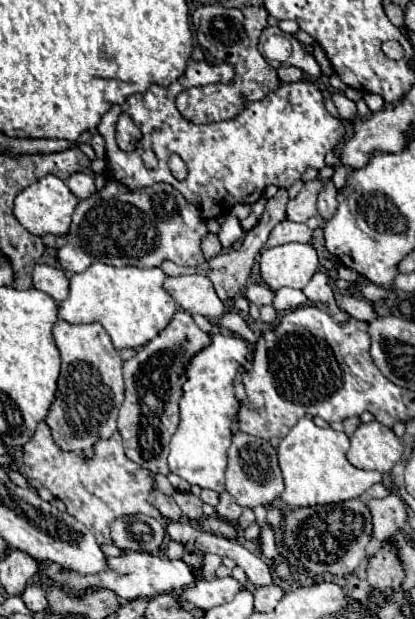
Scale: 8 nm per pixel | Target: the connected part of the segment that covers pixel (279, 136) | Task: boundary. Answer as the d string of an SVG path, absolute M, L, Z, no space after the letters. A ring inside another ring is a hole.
M188 59L184 75L168 85L152 85L146 93L130 95L122 105L112 105L98 123L98 133L106 141L106 177L126 185L130 191L152 187L154 183L170 183L176 187L188 203L192 203L204 221L226 215L234 199L236 203L256 203L264 187L282 185L290 187L302 177L308 167L322 169L326 165L326 153L332 151L344 139L342 121L328 115L324 109L324 97L312 81L284 83L262 101L246 101L244 109L228 121L196 125L182 117L176 107L178 93L190 87L204 87L214 83L232 83L234 71L228 63L210 65L206 61ZM120 113L128 113L142 131L142 141L130 153L116 145L116 121ZM152 149L158 157L156 169L146 169L142 163L142 151ZM178 153L188 165L188 177L176 181L168 169L168 155Z

